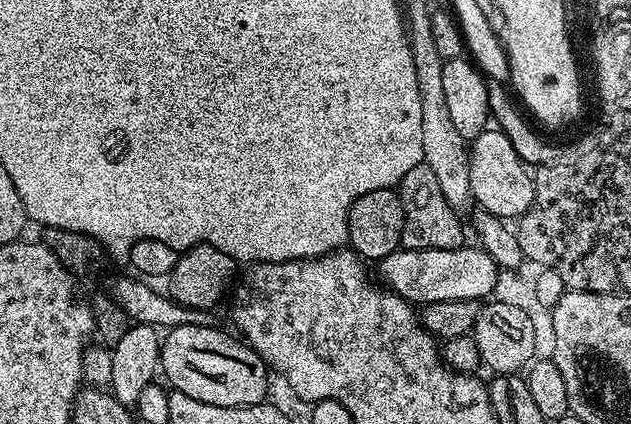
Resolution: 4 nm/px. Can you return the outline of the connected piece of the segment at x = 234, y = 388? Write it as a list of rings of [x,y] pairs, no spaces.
[[[194,324],[171,328],[163,336],[160,349],[159,366],[162,368],[162,375],[164,373],[165,377],[172,382],[171,386],[175,390],[186,393],[186,397],[194,397],[210,405],[249,407],[255,403],[265,402],[267,395],[264,394],[268,391],[269,368],[247,343],[241,341],[235,334],[232,335],[227,335],[220,327],[202,328]]]

